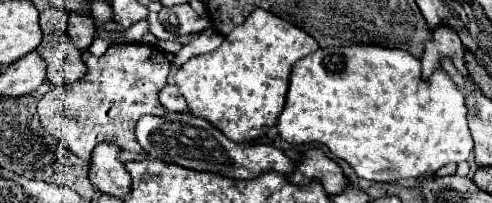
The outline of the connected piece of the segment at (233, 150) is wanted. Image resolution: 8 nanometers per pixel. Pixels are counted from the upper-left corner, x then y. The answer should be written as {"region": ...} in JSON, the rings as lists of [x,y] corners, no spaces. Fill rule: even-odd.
{"region":[[[167,113],[163,117],[145,115],[135,125],[135,137],[145,153],[153,159],[161,159],[167,163],[175,163],[195,171],[217,173],[231,179],[255,179],[267,171],[277,171],[283,175],[291,175],[295,171],[295,163],[279,149],[271,145],[251,145],[251,143],[233,143],[219,129],[215,129],[209,121],[195,117],[191,113]]]}

